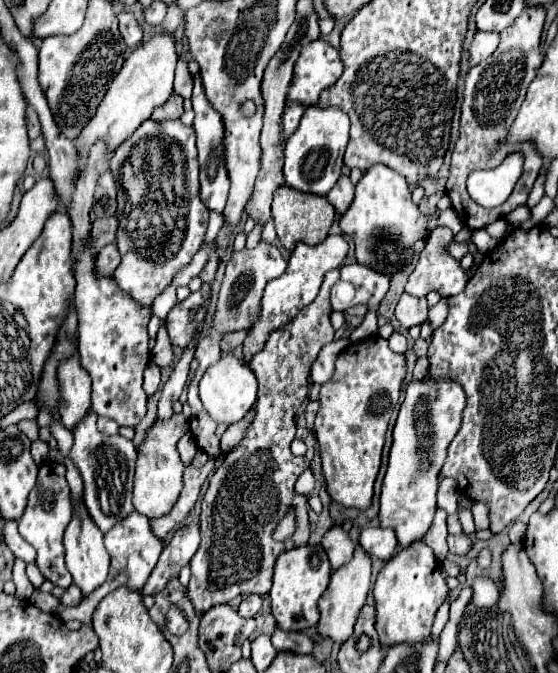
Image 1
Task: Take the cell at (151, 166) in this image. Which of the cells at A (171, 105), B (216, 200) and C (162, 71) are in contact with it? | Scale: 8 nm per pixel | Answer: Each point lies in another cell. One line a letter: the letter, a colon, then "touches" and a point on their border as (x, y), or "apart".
A: touches (164, 121)
B: touches (199, 169)
C: touches (131, 133)

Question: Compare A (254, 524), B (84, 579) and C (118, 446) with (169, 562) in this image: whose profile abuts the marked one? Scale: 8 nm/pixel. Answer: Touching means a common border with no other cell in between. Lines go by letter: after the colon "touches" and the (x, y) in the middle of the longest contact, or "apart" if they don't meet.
A: touches (198, 544)
B: apart
C: apart

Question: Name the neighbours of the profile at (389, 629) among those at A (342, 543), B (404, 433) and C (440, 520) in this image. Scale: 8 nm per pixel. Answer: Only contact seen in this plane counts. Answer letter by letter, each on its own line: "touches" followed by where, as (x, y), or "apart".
A: apart
B: touches (410, 543)
C: touches (432, 549)

